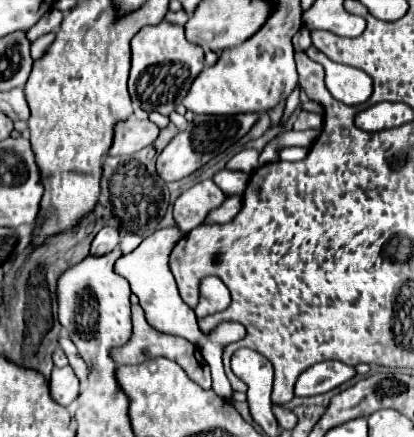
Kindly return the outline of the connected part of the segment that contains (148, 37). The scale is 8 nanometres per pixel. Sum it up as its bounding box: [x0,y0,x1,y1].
[129,20,203,114]

